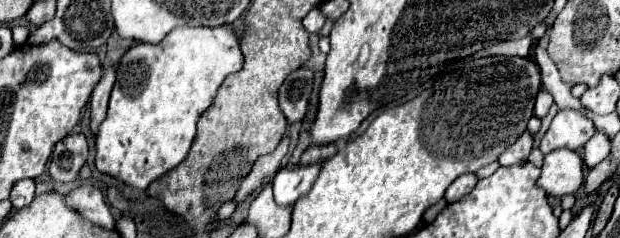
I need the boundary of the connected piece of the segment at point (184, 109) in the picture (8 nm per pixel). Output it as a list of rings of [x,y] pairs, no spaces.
[[[231,25],[221,27],[175,27],[159,45],[139,43],[127,49],[117,65],[117,81],[111,91],[107,117],[97,133],[95,167],[129,187],[147,189],[147,185],[159,179],[169,169],[177,167],[195,139],[195,127],[199,117],[211,107],[217,89],[227,75],[243,69],[243,53],[239,47],[239,35]]]

